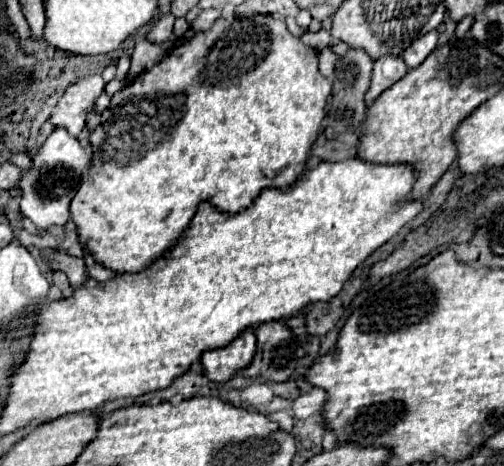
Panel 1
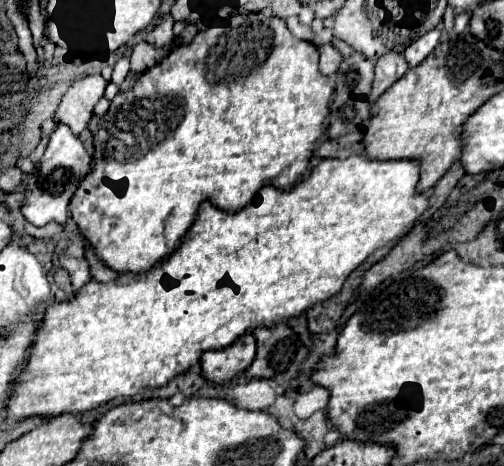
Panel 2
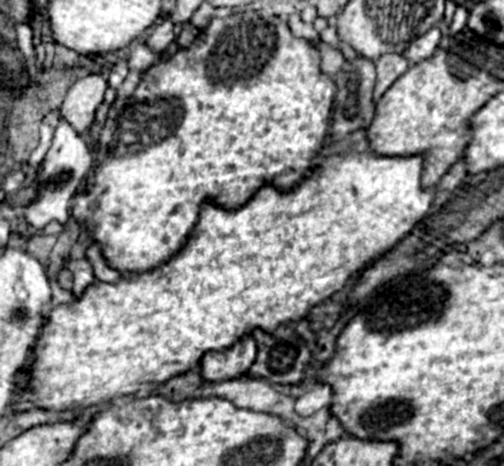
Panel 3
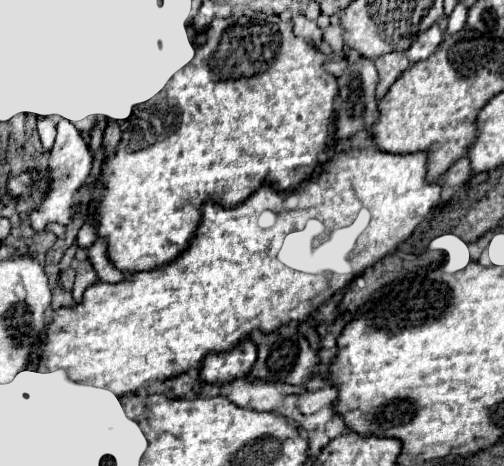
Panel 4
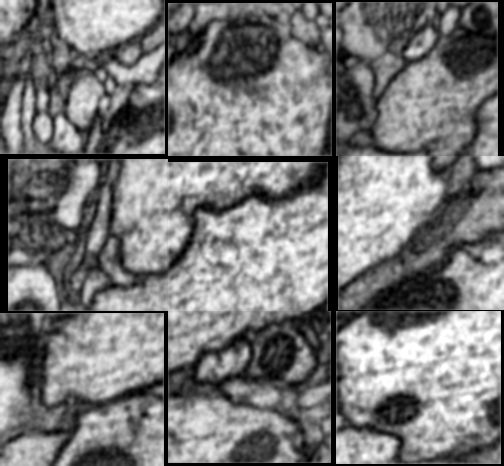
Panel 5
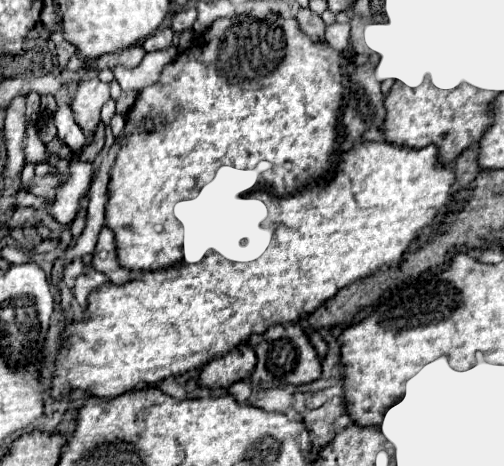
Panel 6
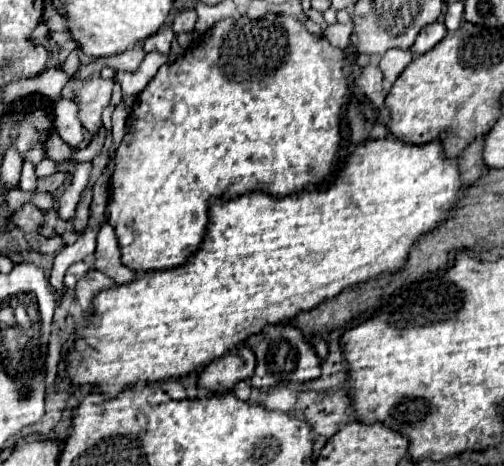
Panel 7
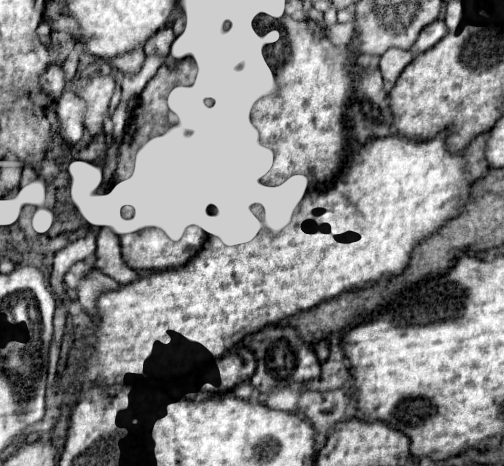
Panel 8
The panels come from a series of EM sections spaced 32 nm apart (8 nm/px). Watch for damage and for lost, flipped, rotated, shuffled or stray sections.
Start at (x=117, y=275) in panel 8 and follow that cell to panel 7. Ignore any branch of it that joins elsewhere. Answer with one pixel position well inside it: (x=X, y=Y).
(x=109, y=256)

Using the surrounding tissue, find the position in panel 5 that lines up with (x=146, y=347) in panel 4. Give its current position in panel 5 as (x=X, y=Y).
(x=141, y=349)

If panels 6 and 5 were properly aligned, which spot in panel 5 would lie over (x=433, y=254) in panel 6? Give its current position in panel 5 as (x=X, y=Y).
(x=434, y=253)

